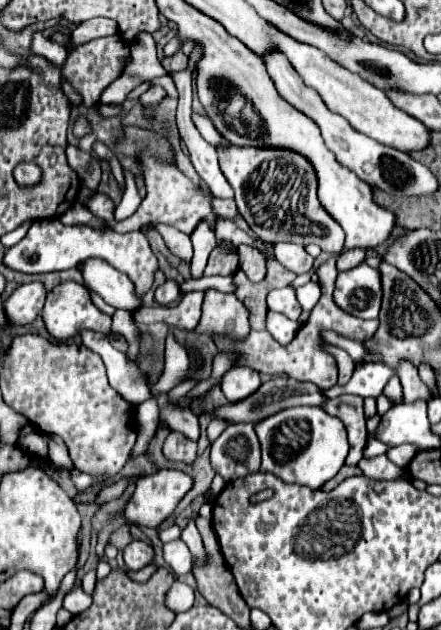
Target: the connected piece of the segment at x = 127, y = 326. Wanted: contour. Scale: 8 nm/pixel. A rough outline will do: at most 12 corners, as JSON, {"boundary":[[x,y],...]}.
{"boundary":[[116,311],[112,331],[128,341],[126,359],[138,353],[138,329],[132,315]]}

